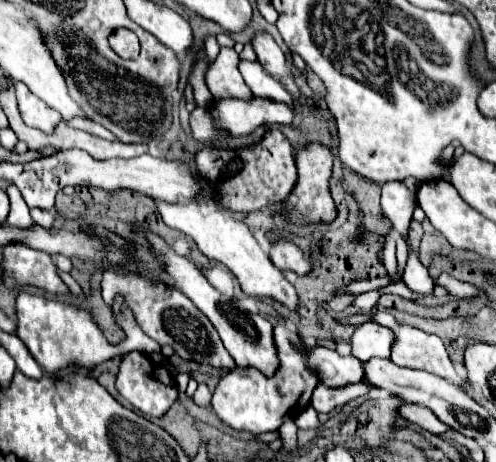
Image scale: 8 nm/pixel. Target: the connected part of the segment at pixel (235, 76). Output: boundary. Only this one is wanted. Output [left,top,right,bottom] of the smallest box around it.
[207,48,253,100]

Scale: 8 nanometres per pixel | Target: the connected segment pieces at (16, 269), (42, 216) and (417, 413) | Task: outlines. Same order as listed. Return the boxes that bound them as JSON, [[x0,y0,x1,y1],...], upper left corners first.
[[1,244,69,296],[31,208,53,230],[401,402,451,434]]

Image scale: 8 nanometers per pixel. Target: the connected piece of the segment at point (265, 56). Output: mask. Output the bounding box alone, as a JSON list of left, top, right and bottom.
[239,32,301,100]

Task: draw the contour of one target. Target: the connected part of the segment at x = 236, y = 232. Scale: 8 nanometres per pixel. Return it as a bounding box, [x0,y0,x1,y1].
[155,200,299,312]

